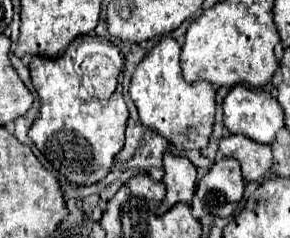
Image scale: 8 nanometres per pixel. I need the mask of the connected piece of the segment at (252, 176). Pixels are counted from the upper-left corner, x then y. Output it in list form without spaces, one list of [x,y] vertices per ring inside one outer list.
[[[228,134],[220,138],[218,148],[224,156],[240,162],[246,182],[262,182],[270,172],[272,150],[266,144],[258,144],[242,134]]]

